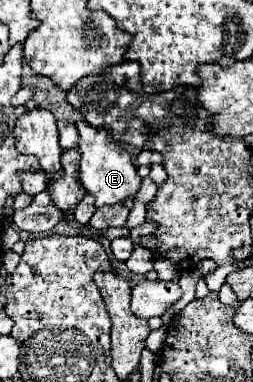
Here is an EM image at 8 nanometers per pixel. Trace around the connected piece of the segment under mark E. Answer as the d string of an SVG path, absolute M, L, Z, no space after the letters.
M78 122L76 128L80 134L78 150L82 156L78 162L78 178L86 188L86 192L96 198L94 206L102 208L108 204L118 204L126 198L134 198L136 192L140 190L142 178L136 176L136 166L132 164L130 154L122 146L112 142L104 128L92 128L86 122Z

